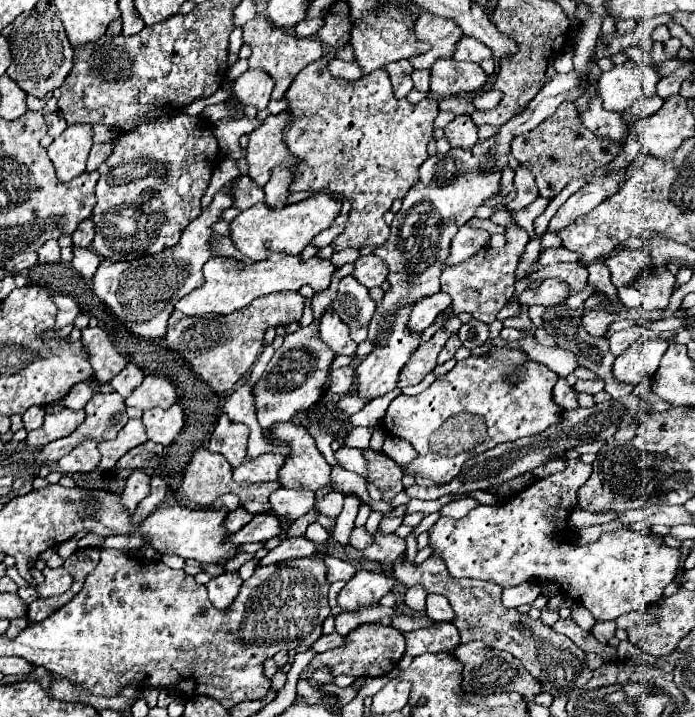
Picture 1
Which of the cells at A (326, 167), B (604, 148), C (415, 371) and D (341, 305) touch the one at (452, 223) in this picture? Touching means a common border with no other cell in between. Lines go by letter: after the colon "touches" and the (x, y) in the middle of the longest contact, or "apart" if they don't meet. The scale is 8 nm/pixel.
A: touches (417, 178)
B: touches (539, 124)
C: touches (406, 362)
D: touches (372, 315)

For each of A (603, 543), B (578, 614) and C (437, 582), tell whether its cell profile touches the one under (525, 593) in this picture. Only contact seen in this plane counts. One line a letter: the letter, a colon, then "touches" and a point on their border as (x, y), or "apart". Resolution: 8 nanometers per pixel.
A: touches (520, 584)
B: apart
C: touches (502, 603)

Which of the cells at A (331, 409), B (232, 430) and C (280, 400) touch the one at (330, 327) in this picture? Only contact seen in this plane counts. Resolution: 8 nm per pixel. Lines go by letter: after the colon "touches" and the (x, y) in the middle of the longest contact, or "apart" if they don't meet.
A: apart
B: apart
C: touches (323, 341)

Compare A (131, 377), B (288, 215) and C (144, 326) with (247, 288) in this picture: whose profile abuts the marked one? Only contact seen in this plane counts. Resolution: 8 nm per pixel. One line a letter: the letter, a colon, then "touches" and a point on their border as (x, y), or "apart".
A: apart
B: touches (277, 251)
C: touches (199, 286)

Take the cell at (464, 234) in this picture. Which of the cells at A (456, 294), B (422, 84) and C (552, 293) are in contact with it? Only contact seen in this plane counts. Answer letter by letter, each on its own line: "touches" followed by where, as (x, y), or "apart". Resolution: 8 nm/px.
A: touches (467, 258)
B: apart
C: apart

